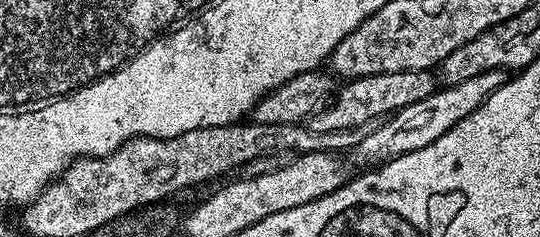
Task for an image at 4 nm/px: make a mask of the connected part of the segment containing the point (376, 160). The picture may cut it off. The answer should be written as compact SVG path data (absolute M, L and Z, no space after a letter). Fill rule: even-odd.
M486 71L477 77L469 77L469 81L440 86L429 97L384 118L380 122L383 123L380 127L372 126L367 136L353 149L356 161L363 164L361 165L363 167L371 167L382 164L394 156L413 153L417 149L433 145L437 137L453 129L457 121L469 117L469 113L473 113L473 109L481 106L503 82L505 82L503 71Z

